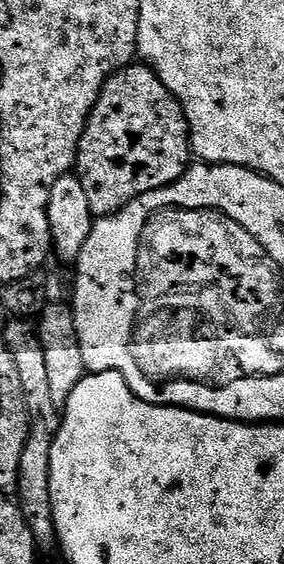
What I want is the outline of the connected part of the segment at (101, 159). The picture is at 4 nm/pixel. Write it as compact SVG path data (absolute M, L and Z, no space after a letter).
M130 64L124 70L117 71L101 90L101 95L97 101L97 106L89 116L89 123L85 125L85 134L81 137L81 148L75 163L79 171L79 177L83 189L87 192L87 200L91 206L91 212L97 218L105 218L108 214L115 214L122 210L127 204L131 204L136 198L142 198L147 192L152 190L162 190L165 186L172 186L185 175L186 170L191 165L191 139L189 137L189 122L185 119L185 110L181 107L181 102L171 91L165 87L163 80L147 64Z

